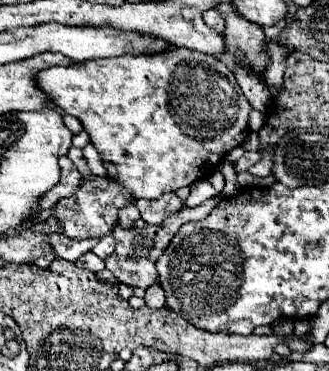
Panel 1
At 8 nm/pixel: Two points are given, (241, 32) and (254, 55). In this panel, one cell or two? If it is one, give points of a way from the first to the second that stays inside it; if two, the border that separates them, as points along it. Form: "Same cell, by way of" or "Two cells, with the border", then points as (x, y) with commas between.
Same cell, by way of (244, 44)

